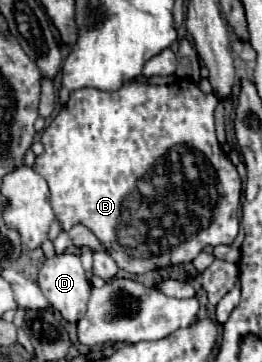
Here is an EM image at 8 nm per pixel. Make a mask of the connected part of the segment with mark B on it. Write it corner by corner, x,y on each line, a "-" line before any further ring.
175,80
173,84
165,84
165,86
129,82
117,92
103,92
95,88
81,88
73,92
69,106
63,108
41,134
41,144
45,146
45,152
35,160
35,166
33,166
35,172
41,174
49,184
51,206
55,212
55,220
61,224
61,228
67,232
75,224
87,226
107,248
107,252
117,262
117,266
137,276
151,270
163,270
169,266
191,262
205,246
231,244
239,230
237,210
239,210
239,200
241,200
241,178
237,174
237,168
231,164
231,160
223,156
221,146
217,142
215,122
213,122
215,106
217,106
217,98
213,94
203,94
199,86
191,80

